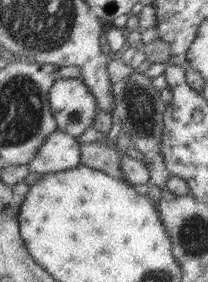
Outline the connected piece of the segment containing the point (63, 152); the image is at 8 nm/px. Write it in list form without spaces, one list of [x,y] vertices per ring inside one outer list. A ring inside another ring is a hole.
[[[56,129],[43,142],[38,154],[28,163],[29,171],[46,174],[73,169],[80,164],[78,138]]]

